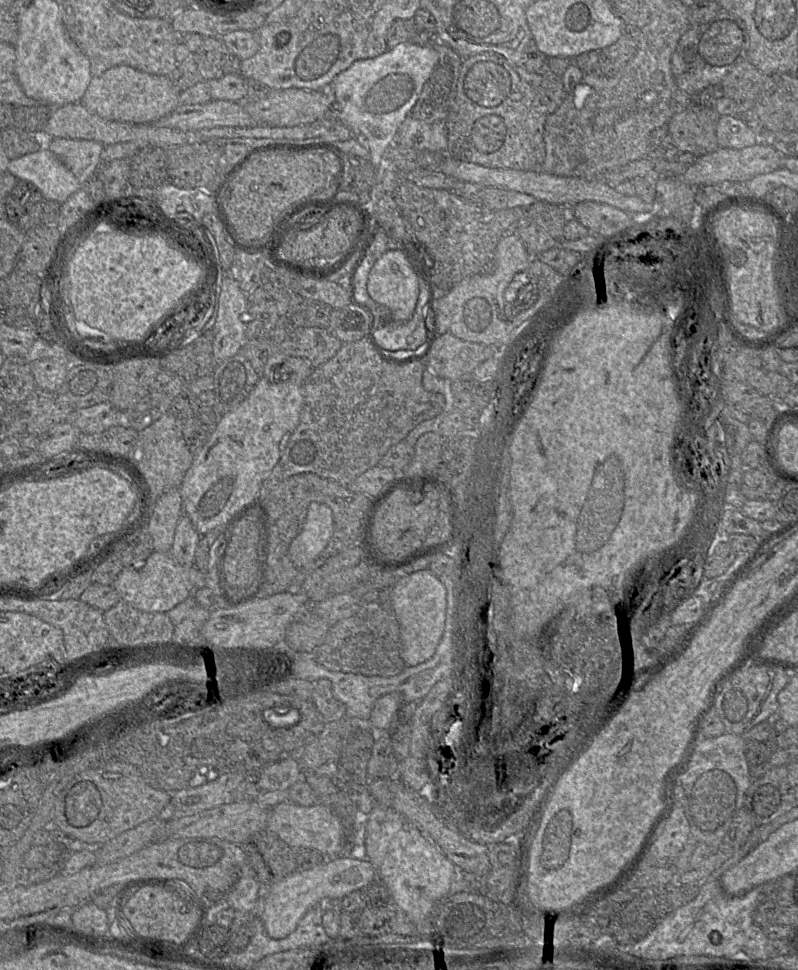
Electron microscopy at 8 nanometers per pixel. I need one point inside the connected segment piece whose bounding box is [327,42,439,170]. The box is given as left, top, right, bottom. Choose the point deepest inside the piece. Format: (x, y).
(372, 97)

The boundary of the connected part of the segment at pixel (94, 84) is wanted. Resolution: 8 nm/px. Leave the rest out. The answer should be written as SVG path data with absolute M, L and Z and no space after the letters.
M117 65L99 76L93 76L82 97L81 104L92 114L103 119L132 124L151 124L170 114L179 105L179 94L169 76L142 72L128 65Z

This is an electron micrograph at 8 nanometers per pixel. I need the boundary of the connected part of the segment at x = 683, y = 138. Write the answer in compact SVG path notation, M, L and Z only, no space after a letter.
M691 104L675 114L667 123L677 150L696 157L715 151L718 146L717 125L719 115L713 106Z

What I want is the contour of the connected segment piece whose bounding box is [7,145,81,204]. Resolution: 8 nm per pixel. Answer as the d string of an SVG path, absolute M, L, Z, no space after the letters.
M45 145L37 152L10 160L7 171L19 181L34 185L45 199L60 204L81 189L71 170Z

